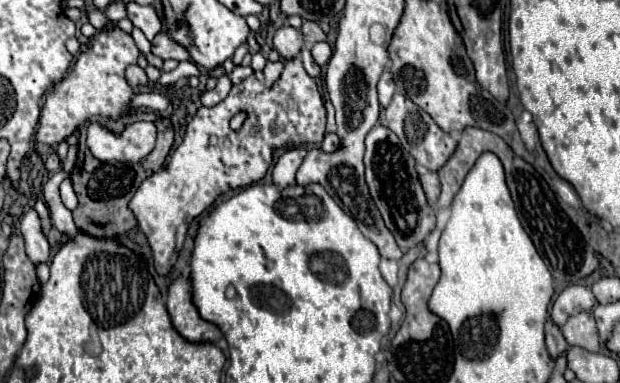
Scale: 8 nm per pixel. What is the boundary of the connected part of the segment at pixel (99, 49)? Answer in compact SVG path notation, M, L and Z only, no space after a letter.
M115 28L113 32L99 32L93 40L93 46L89 54L81 54L73 66L73 70L53 86L45 96L45 104L41 108L39 126L35 140L43 142L47 146L63 142L67 136L71 136L81 124L85 124L91 116L103 116L111 120L119 120L125 114L133 112L131 100L133 90L125 80L125 68L136 64L139 58L137 48L132 36L123 32L121 28Z

